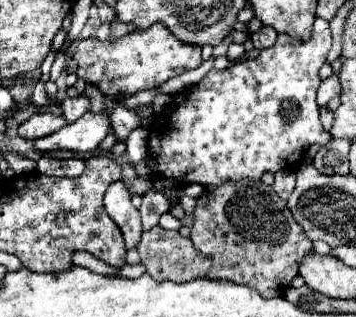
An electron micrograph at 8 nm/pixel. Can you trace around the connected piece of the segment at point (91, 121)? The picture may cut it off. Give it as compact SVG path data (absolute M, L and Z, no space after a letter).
M104 95L104 111L92 113L88 111L82 119L68 123L60 131L42 137L34 143L38 151L56 151L56 149L70 149L70 151L94 151L110 131L110 111L116 105L116 99L106 99Z

